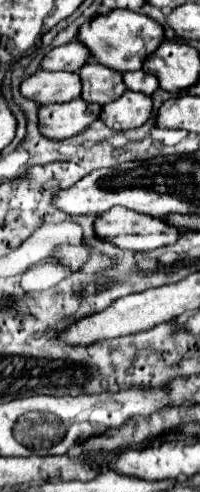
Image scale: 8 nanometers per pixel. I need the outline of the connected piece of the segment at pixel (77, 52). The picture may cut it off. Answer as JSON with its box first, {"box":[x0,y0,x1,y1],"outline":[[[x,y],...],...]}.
{"box":[40,42,90,72],"outline":[[[70,42],[58,48],[52,48],[44,58],[40,68],[48,70],[48,72],[56,72],[56,70],[66,70],[66,72],[78,72],[86,62],[88,62],[90,54],[88,48],[84,48],[84,44],[80,42]]]}

